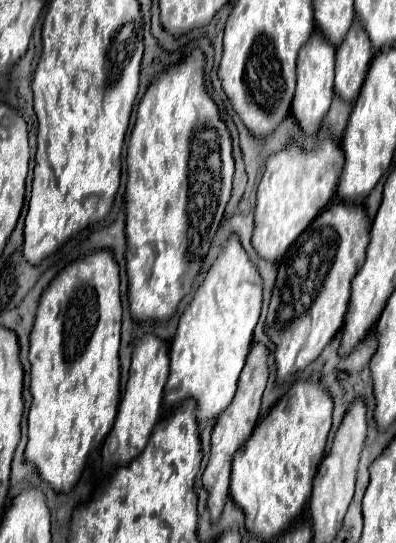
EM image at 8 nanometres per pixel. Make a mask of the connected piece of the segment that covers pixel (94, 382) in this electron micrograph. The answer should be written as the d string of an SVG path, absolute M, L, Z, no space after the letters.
M95 250L89 252L85 256L81 256L75 264L69 264L67 268L63 268L53 280L51 284L43 290L41 300L39 300L39 308L37 308L37 316L35 316L35 324L31 330L31 350L29 350L29 362L31 362L31 394L33 394L33 404L29 410L29 418L27 418L27 448L25 448L25 458L27 462L31 462L41 478L55 490L55 492L69 492L79 476L81 470L85 466L87 454L93 446L93 440L99 436L105 438L111 430L111 424L115 420L115 412L117 412L117 404L119 404L119 330L121 330L121 298L119 298L119 266L113 258L113 254L109 250Z

